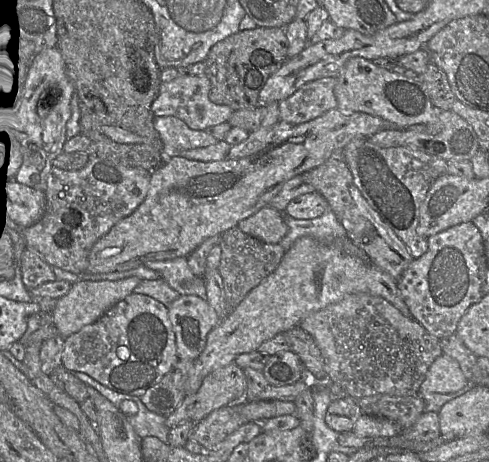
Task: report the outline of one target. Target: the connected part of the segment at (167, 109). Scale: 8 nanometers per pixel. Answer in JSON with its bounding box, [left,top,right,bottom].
[151,75,233,130]

